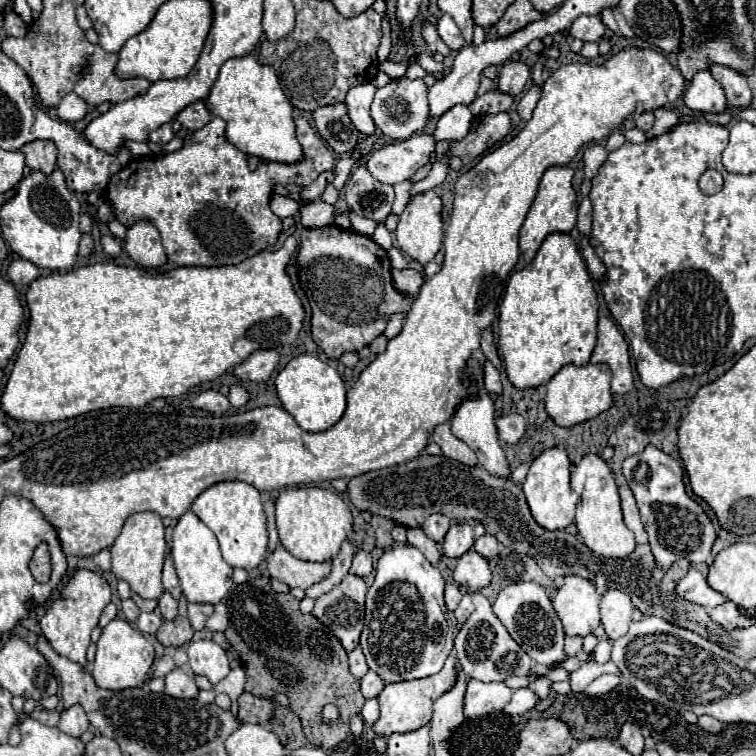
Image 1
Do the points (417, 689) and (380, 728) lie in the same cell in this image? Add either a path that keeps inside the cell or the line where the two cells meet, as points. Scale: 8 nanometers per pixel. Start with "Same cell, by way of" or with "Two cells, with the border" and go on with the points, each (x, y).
Same cell, by way of (396, 709)

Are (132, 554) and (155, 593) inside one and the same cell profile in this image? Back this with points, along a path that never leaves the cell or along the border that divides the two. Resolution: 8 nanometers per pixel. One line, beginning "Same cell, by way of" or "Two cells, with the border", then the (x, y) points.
Same cell, by way of (136, 562), (145, 593)

